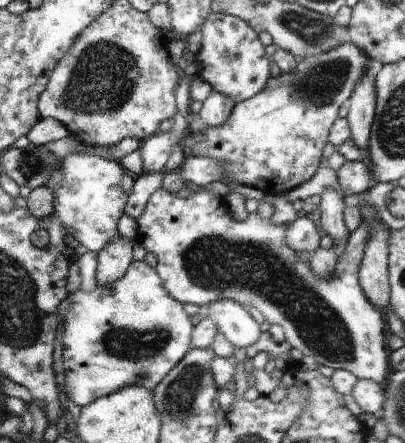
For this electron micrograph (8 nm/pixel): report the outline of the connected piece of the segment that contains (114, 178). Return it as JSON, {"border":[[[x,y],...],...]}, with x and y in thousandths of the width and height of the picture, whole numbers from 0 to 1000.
{"border":[[[185,343],[153,361],[148,388],[156,393],[156,404],[141,427],[128,429],[136,449],[133,481],[148,494],[156,512],[165,517],[165,528],[180,530],[200,553],[210,553],[225,567],[244,571],[254,558],[279,549],[279,540],[294,535],[289,501],[299,494],[316,451],[314,436],[299,422],[306,384],[291,363],[210,345]]]}

